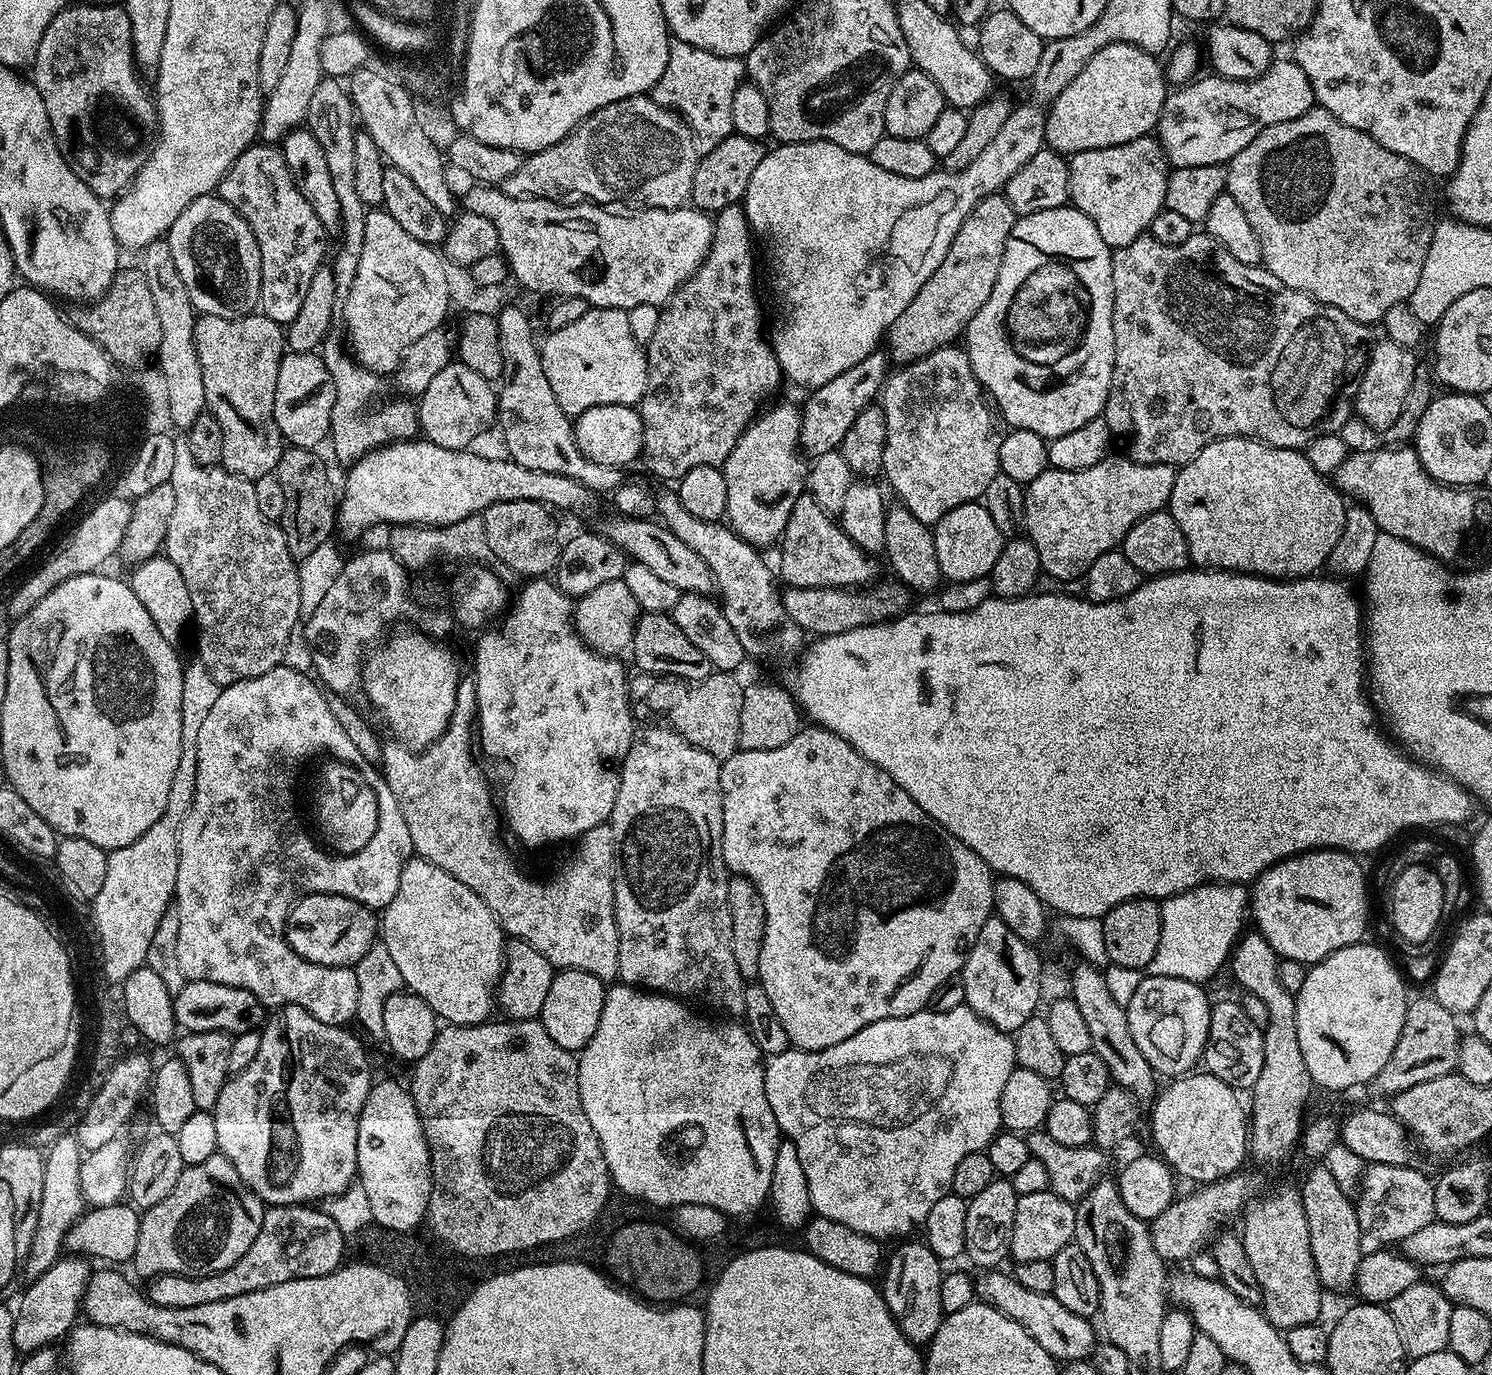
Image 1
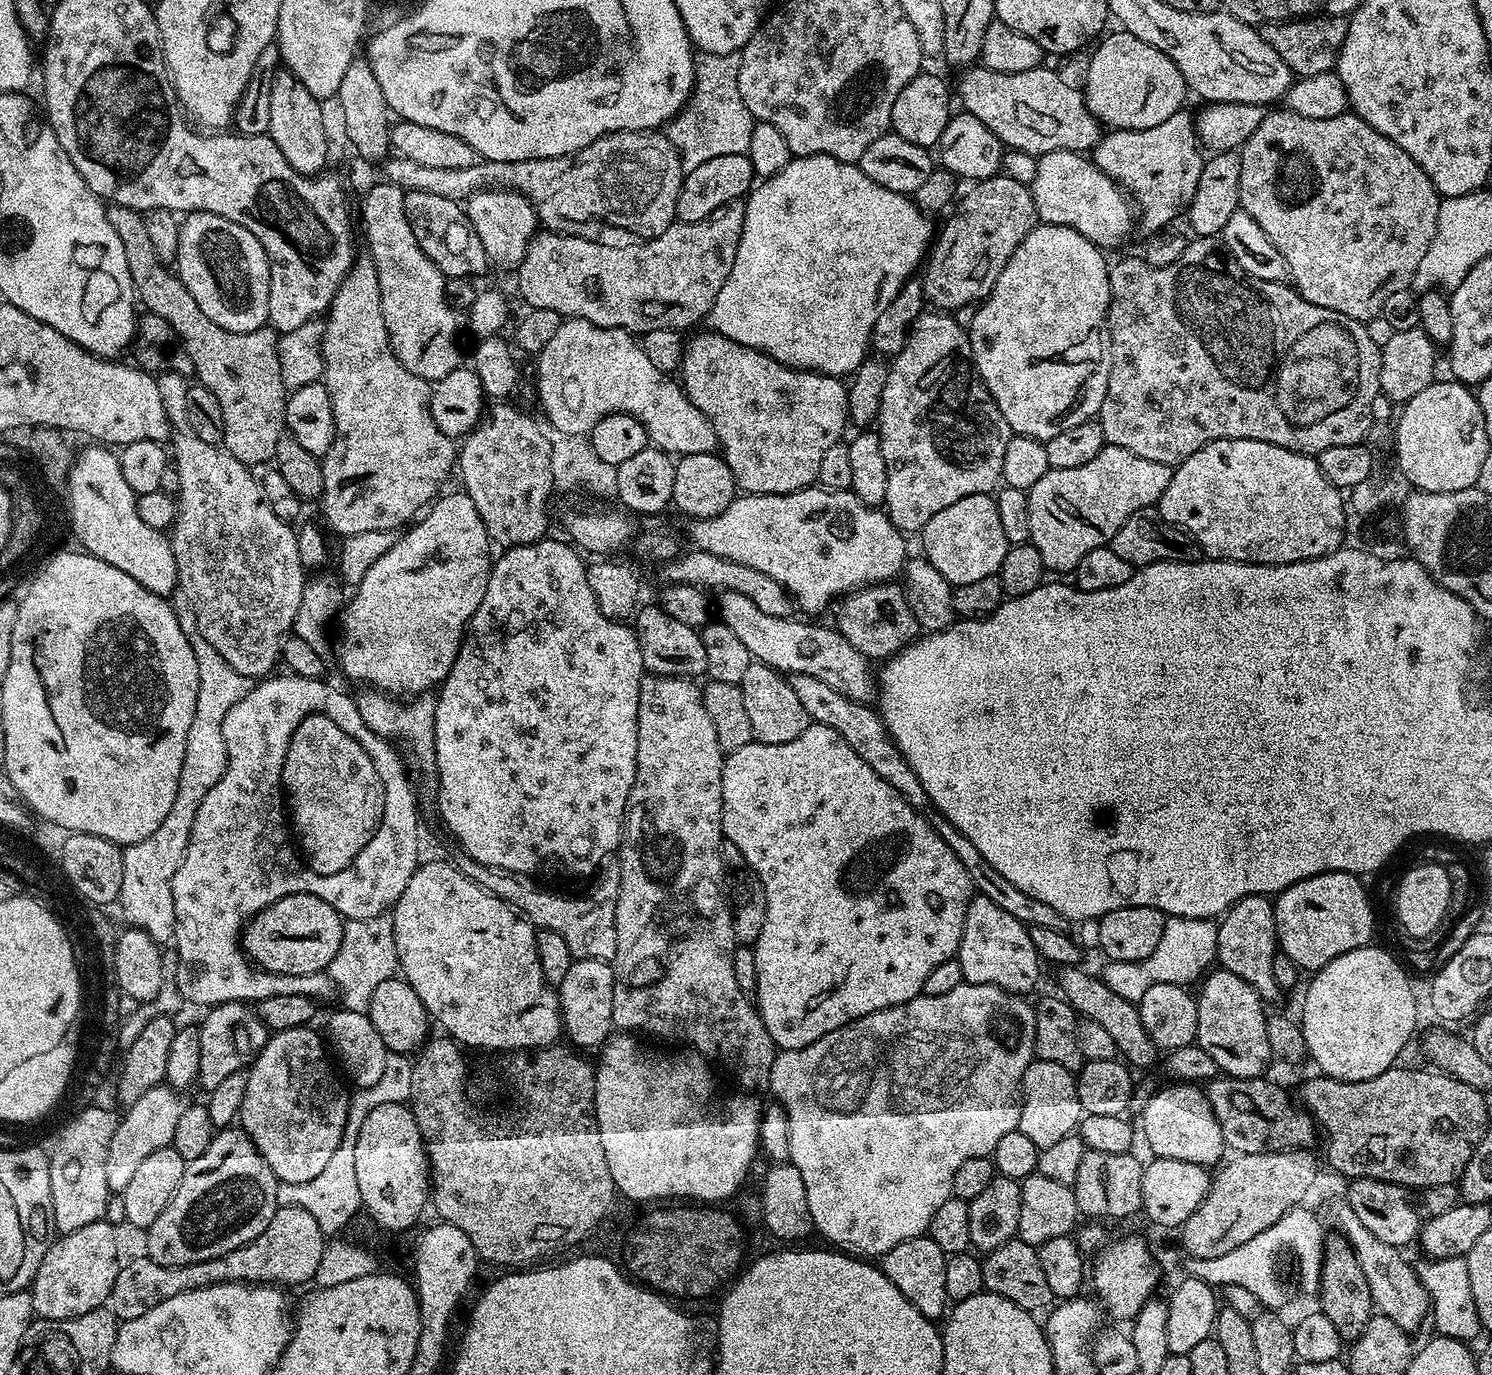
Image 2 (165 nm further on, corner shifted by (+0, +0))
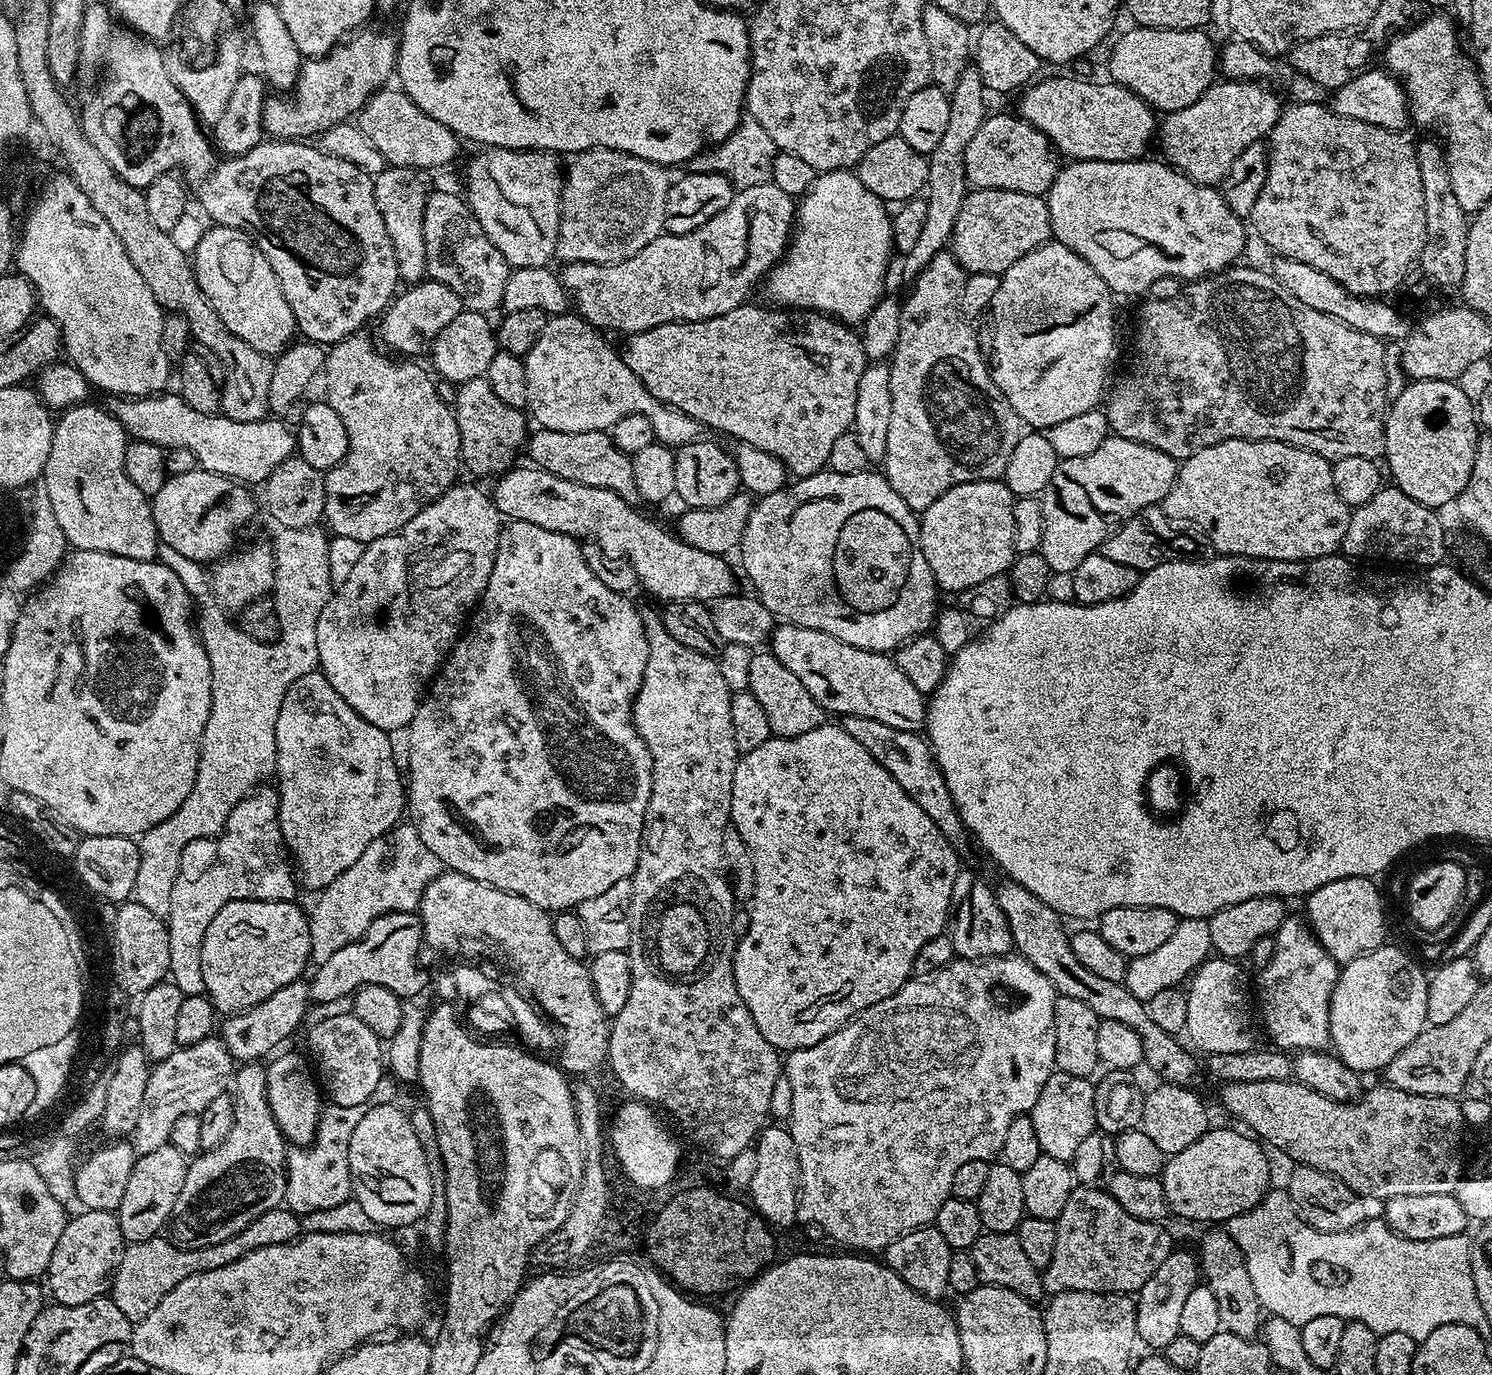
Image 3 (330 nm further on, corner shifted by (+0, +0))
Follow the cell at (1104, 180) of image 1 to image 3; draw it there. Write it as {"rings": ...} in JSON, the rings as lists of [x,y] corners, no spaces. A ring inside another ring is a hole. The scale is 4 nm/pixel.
{"rings":[[[1224,78],[1213,82],[1198,102],[1167,113],[1158,124],[1158,144],[1160,140],[1163,159],[1196,184],[1219,185],[1230,166],[1234,166],[1234,158],[1238,158],[1246,146],[1261,143],[1278,122],[1282,103],[1268,88],[1271,87],[1260,82]]]}

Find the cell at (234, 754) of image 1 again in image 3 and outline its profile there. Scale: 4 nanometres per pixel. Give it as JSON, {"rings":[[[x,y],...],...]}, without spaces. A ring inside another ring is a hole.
{"rings":[[[260,786],[248,793],[242,802],[230,810],[230,818],[226,818],[224,830],[220,833],[216,844],[216,861],[201,874],[197,880],[181,878],[177,880],[174,890],[170,890],[170,902],[168,903],[168,915],[166,923],[170,934],[170,966],[168,976],[171,983],[182,990],[186,996],[205,995],[202,982],[202,938],[206,938],[206,930],[210,922],[214,922],[214,914],[222,910],[235,900],[291,900],[297,899],[298,881],[294,875],[293,865],[290,863],[289,853],[284,846],[282,830],[278,822],[279,791],[275,787]]]}

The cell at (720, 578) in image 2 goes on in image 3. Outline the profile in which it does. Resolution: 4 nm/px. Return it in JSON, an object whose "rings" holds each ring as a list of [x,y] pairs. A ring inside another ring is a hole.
{"rings":[[[513,466],[495,477],[496,485],[490,488],[492,501],[501,517],[509,521],[534,522],[542,530],[554,530],[575,536],[581,542],[591,542],[614,558],[628,560],[634,574],[640,579],[639,587],[645,588],[660,602],[670,600],[699,600],[711,602],[731,596],[737,591],[736,576],[723,556],[694,550],[679,535],[667,532],[658,521],[639,512],[635,503],[598,486],[582,486],[550,474],[550,470],[527,466]]]}

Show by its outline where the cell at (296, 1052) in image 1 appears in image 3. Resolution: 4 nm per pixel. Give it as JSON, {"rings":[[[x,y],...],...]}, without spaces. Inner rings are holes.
{"rings":[[[288,1052],[285,1056],[279,1056],[271,1061],[273,1064],[267,1065],[266,1094],[270,1110],[289,1145],[307,1146],[316,1139],[316,1132],[320,1128],[322,1089],[311,1063],[303,1055],[300,1057],[296,1052]]]}

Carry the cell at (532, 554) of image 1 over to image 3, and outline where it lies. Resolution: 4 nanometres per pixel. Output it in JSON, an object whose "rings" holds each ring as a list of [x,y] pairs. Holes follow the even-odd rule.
{"rings":[[[484,376],[474,378],[470,382],[459,385],[455,389],[456,404],[454,400],[454,411],[458,422],[458,434],[460,435],[460,458],[465,469],[469,468],[476,476],[495,477],[497,474],[507,472],[509,468],[517,463],[516,451],[525,447],[530,435],[529,421],[525,413],[514,406],[506,406],[498,394],[494,394],[494,389]]]}

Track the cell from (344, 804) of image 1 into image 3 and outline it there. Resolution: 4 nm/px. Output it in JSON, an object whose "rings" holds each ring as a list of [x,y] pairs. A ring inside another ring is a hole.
{"rings":[[[319,670],[302,674],[302,678],[295,680],[286,690],[282,710],[278,710],[274,738],[274,784],[280,794],[278,822],[284,846],[294,857],[294,875],[299,887],[309,888],[312,894],[316,894],[330,886],[338,874],[350,870],[350,866],[366,854],[366,846],[385,839],[401,823],[406,812],[406,784],[402,779],[401,765],[400,768],[396,765],[398,752],[390,746],[388,733],[378,726],[370,726],[362,714],[347,704],[342,694],[326,682]]]}

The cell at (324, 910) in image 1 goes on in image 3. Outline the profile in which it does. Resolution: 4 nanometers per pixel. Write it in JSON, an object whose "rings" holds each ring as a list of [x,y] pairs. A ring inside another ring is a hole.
{"rings":[[[235,900],[218,914],[202,938],[202,982],[204,991],[217,1013],[231,1014],[245,1012],[258,1002],[266,1002],[277,990],[282,990],[290,982],[301,979],[305,974],[304,967],[309,967],[312,958],[310,942],[310,916],[299,908],[299,903],[291,900]]]}

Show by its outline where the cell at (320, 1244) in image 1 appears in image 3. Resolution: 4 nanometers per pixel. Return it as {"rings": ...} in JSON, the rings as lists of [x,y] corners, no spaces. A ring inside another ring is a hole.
{"rings":[[[281,1206],[266,1210],[266,1214],[254,1218],[246,1230],[214,1246],[182,1248],[163,1235],[128,1244],[122,1254],[122,1262],[118,1262],[112,1276],[110,1299],[135,1326],[142,1318],[146,1318],[146,1314],[150,1314],[150,1310],[154,1310],[154,1306],[158,1306],[158,1302],[162,1302],[162,1298],[166,1298],[166,1294],[170,1294],[170,1290],[174,1290],[174,1286],[186,1282],[186,1278],[194,1278],[194,1274],[206,1274],[210,1270],[222,1270],[222,1266],[230,1266],[230,1262],[238,1262],[251,1252],[262,1250],[264,1246],[288,1244],[301,1235],[300,1223],[302,1220],[297,1213],[287,1206]]]}

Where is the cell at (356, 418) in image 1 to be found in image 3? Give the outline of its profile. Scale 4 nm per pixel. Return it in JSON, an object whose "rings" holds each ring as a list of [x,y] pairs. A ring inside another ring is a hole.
{"rings":[[[364,330],[355,332],[346,338],[342,338],[336,344],[331,345],[331,347],[327,349],[324,357],[322,369],[324,392],[328,395],[325,396],[326,402],[330,406],[334,406],[334,410],[338,410],[338,418],[342,418],[342,426],[346,426],[346,438],[348,439],[346,458],[342,458],[342,462],[338,466],[329,468],[324,477],[324,485],[326,486],[324,520],[326,521],[327,527],[331,529],[335,535],[341,536],[342,538],[357,539],[358,542],[364,545],[372,544],[378,538],[386,538],[390,534],[394,534],[402,526],[406,526],[406,522],[410,522],[410,518],[414,518],[414,514],[418,514],[430,501],[438,499],[447,488],[451,488],[453,484],[457,483],[458,476],[456,476],[456,471],[461,471],[462,468],[462,461],[460,458],[460,435],[458,434],[456,414],[450,407],[449,401],[447,404],[447,402],[440,397],[440,392],[436,389],[437,381],[430,375],[429,369],[427,367],[424,369],[422,365],[416,364],[420,362],[412,358],[393,358],[387,351],[381,350],[378,347],[377,341],[375,339],[372,341],[366,333],[367,331]]]}

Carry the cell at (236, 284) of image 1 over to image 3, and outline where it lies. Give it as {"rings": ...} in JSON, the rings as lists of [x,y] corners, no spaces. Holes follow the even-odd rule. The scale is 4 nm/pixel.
{"rings":[[[221,224],[208,227],[212,228],[206,229],[201,234],[200,241],[196,244],[196,256],[194,252],[191,257],[192,266],[196,269],[196,281],[202,290],[204,299],[208,301],[212,311],[218,314],[218,318],[224,323],[226,330],[238,334],[238,338],[242,338],[242,342],[250,342],[250,346],[254,346],[254,350],[258,350],[263,356],[276,358],[293,343],[298,329],[294,314],[290,310],[290,302],[286,302],[286,298],[282,294],[282,286],[278,282],[274,270],[270,266],[270,262],[266,262],[266,254],[262,254],[255,239],[242,230]]]}

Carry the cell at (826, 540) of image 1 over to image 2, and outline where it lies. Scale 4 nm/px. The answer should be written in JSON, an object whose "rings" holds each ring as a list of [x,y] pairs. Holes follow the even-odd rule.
{"rings":[[[899,583],[870,584],[857,592],[849,592],[835,605],[837,632],[872,662],[883,662],[897,656],[921,635],[922,629],[915,620],[914,612],[907,601],[905,589]]]}

